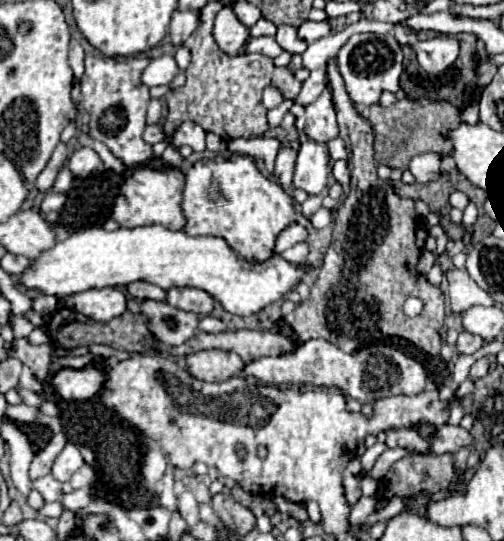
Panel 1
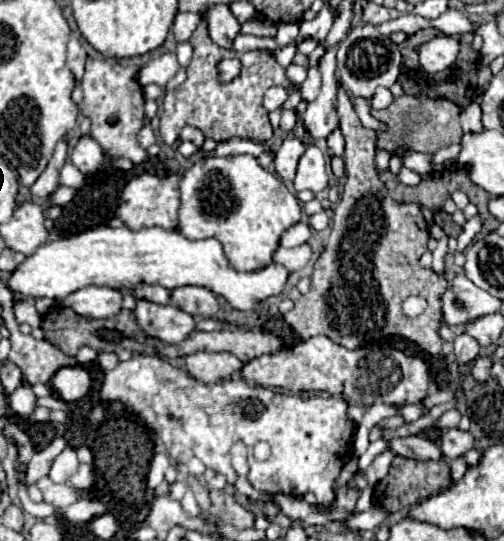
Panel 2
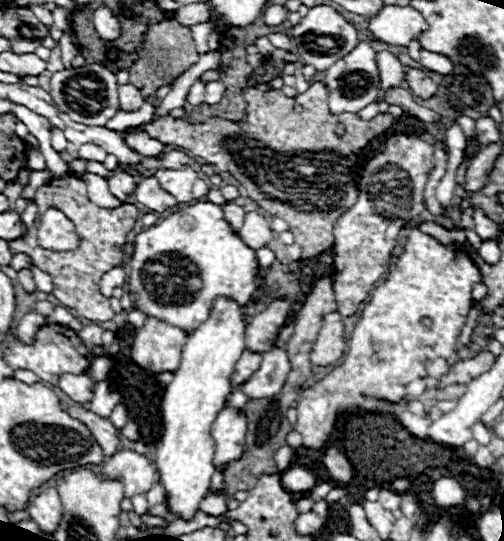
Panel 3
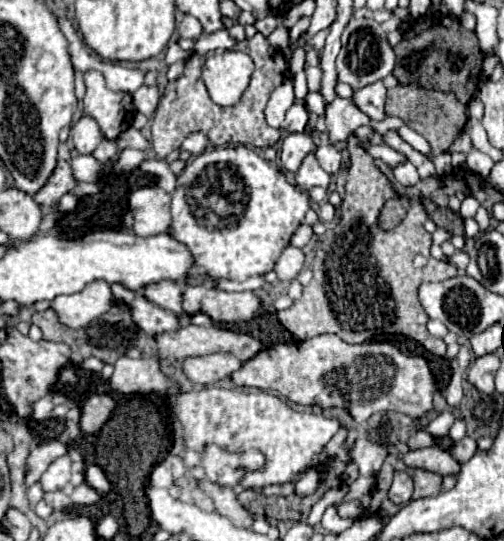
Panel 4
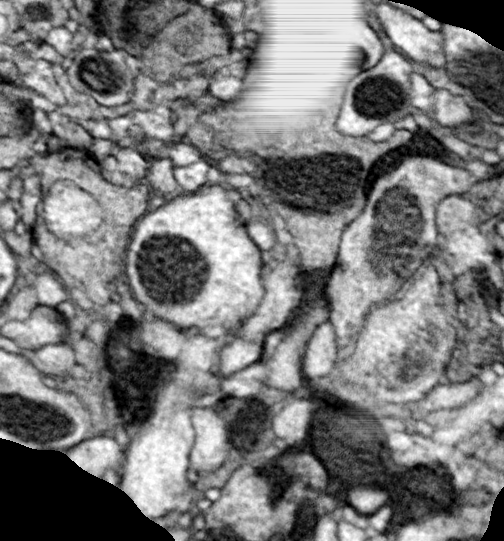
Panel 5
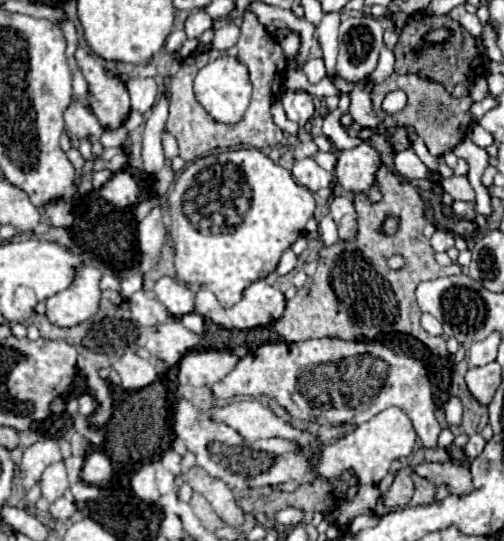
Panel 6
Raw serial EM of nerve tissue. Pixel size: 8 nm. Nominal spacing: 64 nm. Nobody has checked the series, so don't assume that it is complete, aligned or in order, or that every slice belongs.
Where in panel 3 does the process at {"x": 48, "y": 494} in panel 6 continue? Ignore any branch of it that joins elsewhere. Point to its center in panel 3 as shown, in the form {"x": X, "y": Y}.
{"x": 384, "y": 520}

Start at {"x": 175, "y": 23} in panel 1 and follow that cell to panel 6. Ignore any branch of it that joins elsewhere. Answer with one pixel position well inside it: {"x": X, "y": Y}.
{"x": 199, "y": 22}

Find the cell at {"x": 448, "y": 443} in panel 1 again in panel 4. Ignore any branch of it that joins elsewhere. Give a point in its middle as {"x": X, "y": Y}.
{"x": 464, "y": 451}

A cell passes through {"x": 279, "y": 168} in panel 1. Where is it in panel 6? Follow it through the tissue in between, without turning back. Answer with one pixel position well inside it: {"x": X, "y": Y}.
{"x": 308, "y": 149}

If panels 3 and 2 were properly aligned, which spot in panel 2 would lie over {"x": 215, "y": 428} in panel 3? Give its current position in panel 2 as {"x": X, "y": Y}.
{"x": 91, "y": 286}

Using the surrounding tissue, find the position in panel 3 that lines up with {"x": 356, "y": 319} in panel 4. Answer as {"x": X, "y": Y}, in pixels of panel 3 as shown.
{"x": 332, "y": 188}

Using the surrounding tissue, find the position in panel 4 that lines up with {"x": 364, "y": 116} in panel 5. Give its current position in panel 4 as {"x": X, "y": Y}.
{"x": 440, "y": 304}

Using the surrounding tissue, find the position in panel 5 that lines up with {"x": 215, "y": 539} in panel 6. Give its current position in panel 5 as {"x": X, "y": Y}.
{"x": 477, "y": 421}

